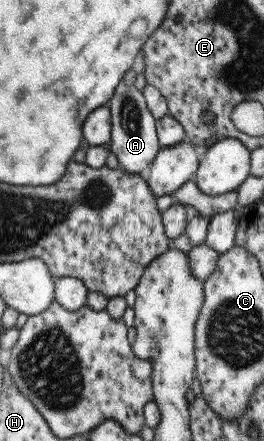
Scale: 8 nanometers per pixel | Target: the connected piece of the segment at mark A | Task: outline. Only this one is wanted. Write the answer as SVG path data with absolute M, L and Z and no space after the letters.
M121 79L116 84L114 93L107 101L106 107L109 109L109 123L111 124L109 150L116 156L118 167L128 174L145 174L160 147L155 132L156 120L146 108L143 92L136 89L134 84L128 85Z

